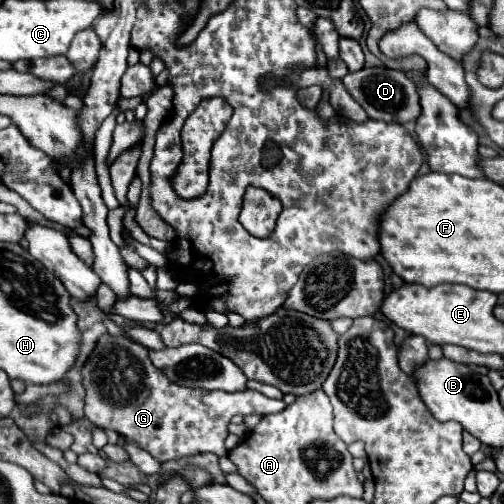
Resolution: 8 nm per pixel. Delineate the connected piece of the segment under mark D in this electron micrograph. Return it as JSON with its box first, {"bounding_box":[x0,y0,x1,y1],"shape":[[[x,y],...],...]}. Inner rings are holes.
{"bounding_box":[342,67,420,123],"shape":[[[364,67],[362,71],[356,73],[348,73],[342,79],[346,91],[364,107],[364,111],[368,113],[370,119],[376,121],[398,121],[398,123],[408,123],[420,117],[420,99],[418,99],[418,91],[412,85],[412,81],[408,77],[404,77],[402,71],[394,71],[394,69],[384,69],[384,67]]]}

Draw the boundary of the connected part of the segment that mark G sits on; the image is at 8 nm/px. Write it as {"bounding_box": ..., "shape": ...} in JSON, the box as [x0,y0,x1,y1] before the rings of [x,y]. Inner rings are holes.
{"bounding_box":[82,333,286,461],"shape":[[[104,333],[88,361],[82,365],[82,385],[86,389],[84,397],[84,415],[86,419],[100,427],[100,429],[112,429],[118,435],[122,435],[128,441],[134,441],[140,449],[148,451],[154,459],[158,461],[172,461],[172,459],[182,459],[182,457],[192,457],[198,453],[216,453],[224,455],[224,439],[228,435],[226,425],[234,415],[270,415],[278,413],[286,407],[284,401],[268,399],[260,395],[258,391],[236,391],[236,393],[226,393],[226,391],[200,391],[200,389],[190,389],[172,383],[160,369],[156,369],[148,357],[148,349],[128,337],[114,337],[110,333]]]}

